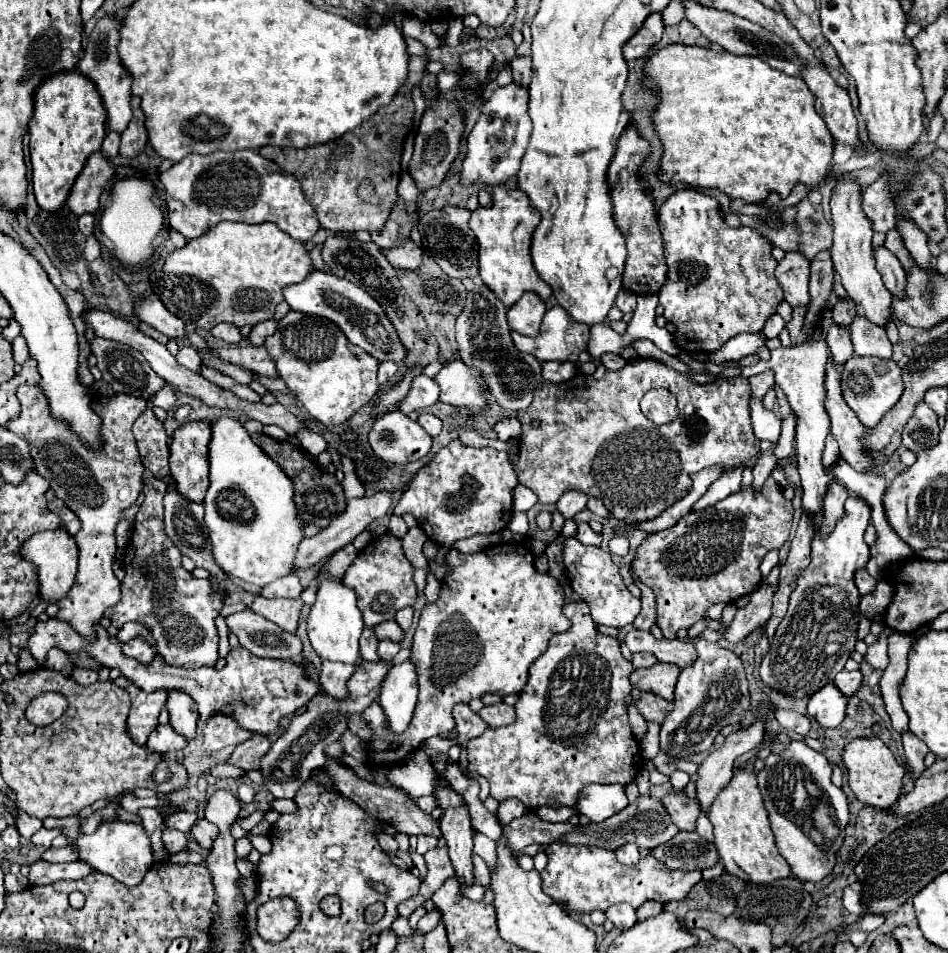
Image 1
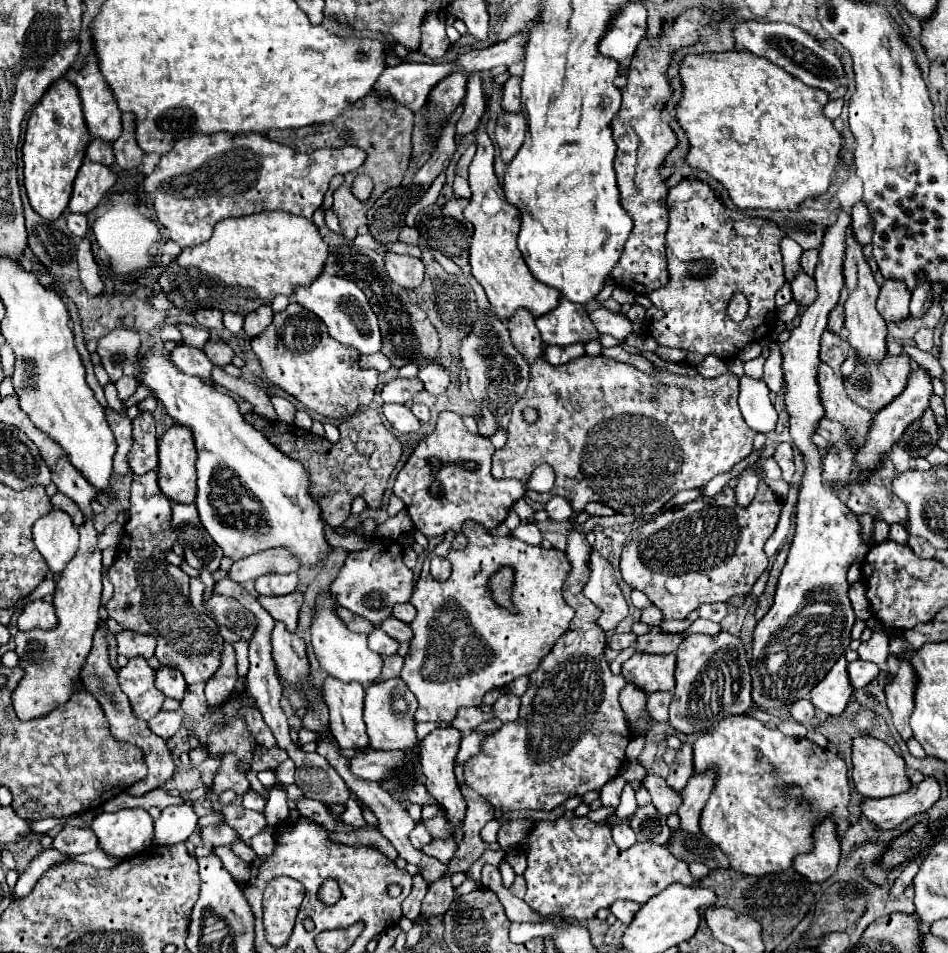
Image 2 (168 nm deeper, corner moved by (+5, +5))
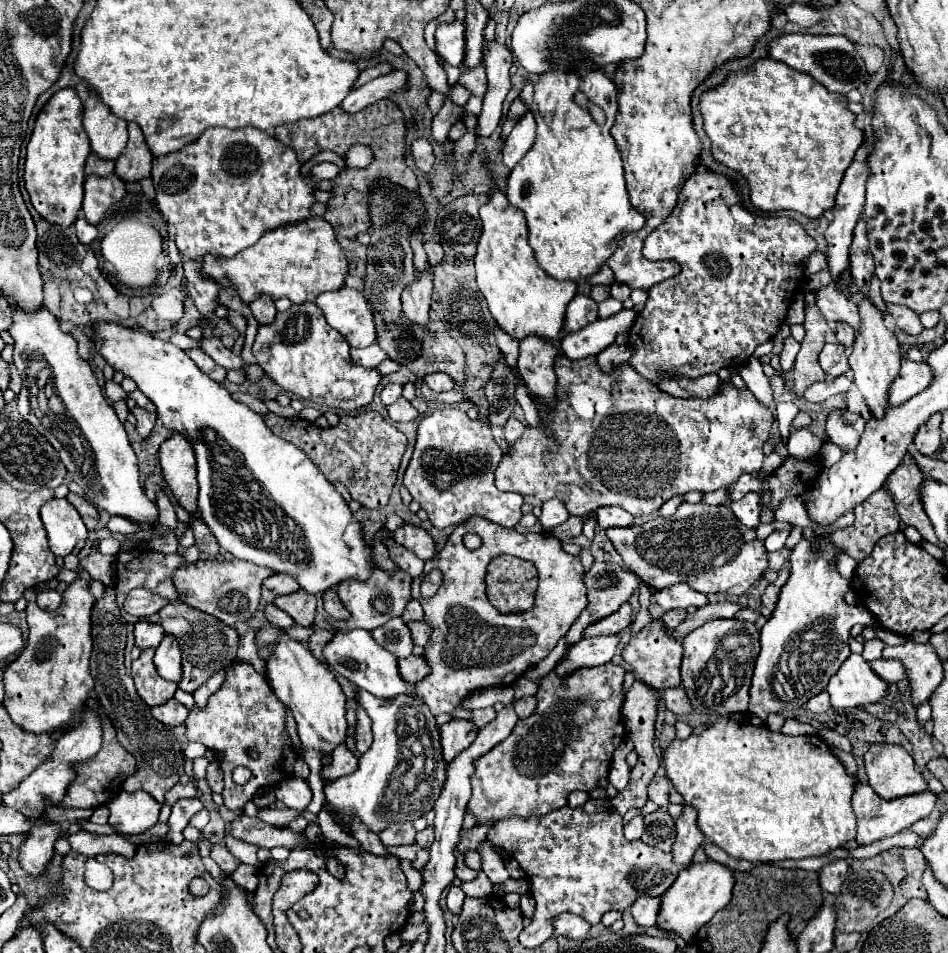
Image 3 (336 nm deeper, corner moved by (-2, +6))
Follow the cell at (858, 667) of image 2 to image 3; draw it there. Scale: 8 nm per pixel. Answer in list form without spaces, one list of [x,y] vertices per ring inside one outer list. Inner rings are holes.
[[[878,658],[878,660],[870,662],[870,668],[886,682],[898,682],[904,678],[904,666],[898,660]]]

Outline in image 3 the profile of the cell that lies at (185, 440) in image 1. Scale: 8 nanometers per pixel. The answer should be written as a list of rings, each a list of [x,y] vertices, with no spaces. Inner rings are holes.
[[[174,432],[158,452],[160,468],[168,488],[174,492],[178,504],[194,514],[196,498],[198,498],[198,480],[196,480],[196,464],[194,464],[194,448],[190,440],[178,436]]]

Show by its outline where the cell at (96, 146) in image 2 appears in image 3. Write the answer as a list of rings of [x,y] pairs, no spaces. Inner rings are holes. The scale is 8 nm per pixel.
[[[90,154],[88,156],[88,162],[86,162],[86,174],[98,174],[98,176],[106,176],[114,172],[114,160],[106,160],[106,158],[100,158],[98,154]]]

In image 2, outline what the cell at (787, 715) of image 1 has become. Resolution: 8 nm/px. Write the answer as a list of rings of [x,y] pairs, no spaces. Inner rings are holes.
[[[799,699],[797,703],[791,705],[791,715],[793,715],[793,719],[797,723],[803,723],[805,725],[805,723],[809,723],[813,719],[815,707],[813,707],[813,703],[809,699]]]

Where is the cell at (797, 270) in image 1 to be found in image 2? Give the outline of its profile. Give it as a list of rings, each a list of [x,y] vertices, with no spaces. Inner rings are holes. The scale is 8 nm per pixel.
[[[803,271],[797,273],[795,281],[791,283],[791,289],[793,289],[793,299],[801,305],[801,307],[809,307],[815,297],[817,297],[817,289],[815,289],[815,279],[805,275]]]

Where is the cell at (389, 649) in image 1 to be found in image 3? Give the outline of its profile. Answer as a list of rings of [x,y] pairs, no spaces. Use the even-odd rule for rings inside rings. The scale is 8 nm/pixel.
[[[394,618],[388,620],[386,624],[382,624],[380,628],[372,630],[372,638],[384,646],[388,652],[392,652],[396,658],[406,658],[412,654],[412,638],[410,638],[410,630],[406,628],[402,618]]]

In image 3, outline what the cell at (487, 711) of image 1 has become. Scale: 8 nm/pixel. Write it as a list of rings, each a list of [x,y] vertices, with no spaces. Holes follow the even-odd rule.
[[[524,696],[522,700],[514,702],[514,708],[518,712],[518,718],[528,718],[536,708],[536,698],[534,696]]]

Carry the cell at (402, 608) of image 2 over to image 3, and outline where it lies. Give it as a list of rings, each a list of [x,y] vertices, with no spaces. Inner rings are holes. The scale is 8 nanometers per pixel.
[[[410,600],[410,604],[406,606],[406,610],[404,610],[404,614],[402,614],[402,620],[404,620],[404,622],[422,620],[422,616],[424,616],[424,610],[422,610],[420,602],[418,602],[418,600]]]

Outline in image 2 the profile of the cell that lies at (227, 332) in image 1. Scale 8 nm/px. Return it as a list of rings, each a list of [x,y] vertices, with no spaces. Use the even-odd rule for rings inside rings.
[[[199,309],[195,311],[195,319],[201,327],[209,329],[209,331],[219,331],[223,329],[223,321],[221,321],[223,313],[219,309]]]

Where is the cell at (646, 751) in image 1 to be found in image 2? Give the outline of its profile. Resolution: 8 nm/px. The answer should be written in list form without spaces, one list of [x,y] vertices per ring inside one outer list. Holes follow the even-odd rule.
[[[635,737],[635,739],[631,739],[629,745],[627,745],[627,751],[625,751],[627,761],[629,761],[629,763],[635,763],[637,757],[639,757],[639,753],[641,753],[641,749],[643,749],[643,737]]]

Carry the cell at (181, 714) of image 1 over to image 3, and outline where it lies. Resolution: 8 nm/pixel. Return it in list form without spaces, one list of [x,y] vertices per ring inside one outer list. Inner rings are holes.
[[[164,636],[164,640],[160,642],[160,646],[156,648],[154,664],[156,664],[158,674],[164,680],[174,682],[174,684],[178,684],[182,680],[180,650],[178,650],[178,642],[174,640],[174,636]]]

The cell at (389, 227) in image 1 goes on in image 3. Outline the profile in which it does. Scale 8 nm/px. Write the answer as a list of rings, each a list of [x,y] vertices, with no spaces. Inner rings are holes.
[[[426,240],[426,242],[424,242],[424,250],[426,250],[426,254],[428,254],[428,262],[430,262],[430,266],[438,264],[438,262],[442,260],[442,256],[444,256],[442,246],[440,246],[438,242],[434,242],[434,240]]]

